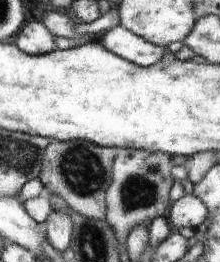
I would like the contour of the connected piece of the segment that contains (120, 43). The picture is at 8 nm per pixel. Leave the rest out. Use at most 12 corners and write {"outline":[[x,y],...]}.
{"outline":[[122,25],[103,32],[100,46],[139,67],[166,51]]}

